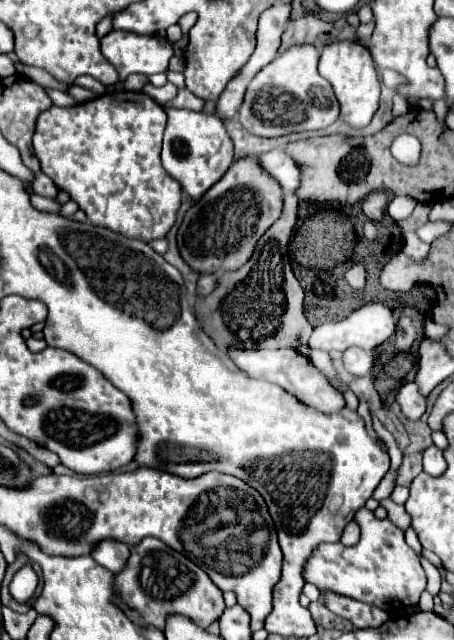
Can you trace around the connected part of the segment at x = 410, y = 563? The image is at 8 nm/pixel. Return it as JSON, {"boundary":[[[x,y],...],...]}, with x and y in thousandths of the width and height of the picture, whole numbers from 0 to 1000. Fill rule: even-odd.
{"boundary":[[[793,794],[780,813],[797,825],[793,847],[775,856],[753,850],[709,850],[696,856],[674,881],[674,906],[705,922],[722,919],[841,953],[916,947],[930,922],[938,919],[938,897],[912,859],[890,847],[890,831],[855,809],[833,813],[811,794]]]}

